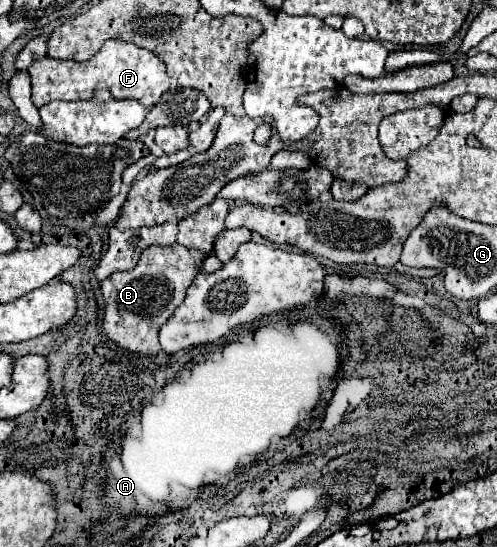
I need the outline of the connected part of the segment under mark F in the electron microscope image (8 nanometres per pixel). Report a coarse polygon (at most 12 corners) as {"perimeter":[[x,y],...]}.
{"perimeter":[[109,39],[93,59],[29,67],[33,103],[115,99],[153,107],[169,89],[157,55]]}

